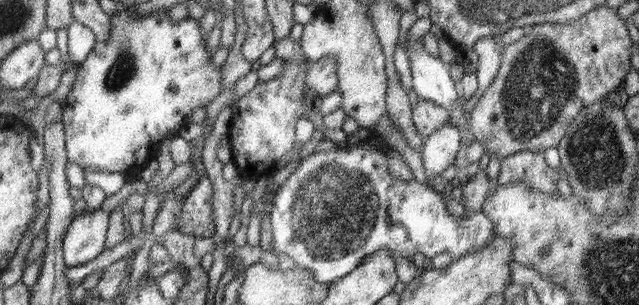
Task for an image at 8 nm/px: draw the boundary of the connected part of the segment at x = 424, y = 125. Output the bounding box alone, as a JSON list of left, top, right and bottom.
[412,99,449,138]

